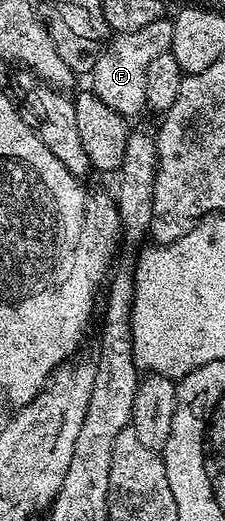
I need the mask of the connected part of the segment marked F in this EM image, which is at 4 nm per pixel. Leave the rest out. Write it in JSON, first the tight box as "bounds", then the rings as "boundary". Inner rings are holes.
{"bounds":[93,17,173,117],"boundary":[[[164,17],[153,25],[145,25],[145,29],[137,29],[135,33],[119,33],[114,38],[100,50],[95,60],[93,90],[97,97],[101,97],[101,101],[105,101],[105,105],[109,105],[109,109],[117,109],[117,113],[124,117],[132,117],[147,107],[145,69],[149,69],[149,61],[153,61],[153,57],[171,50],[173,22]]]}

